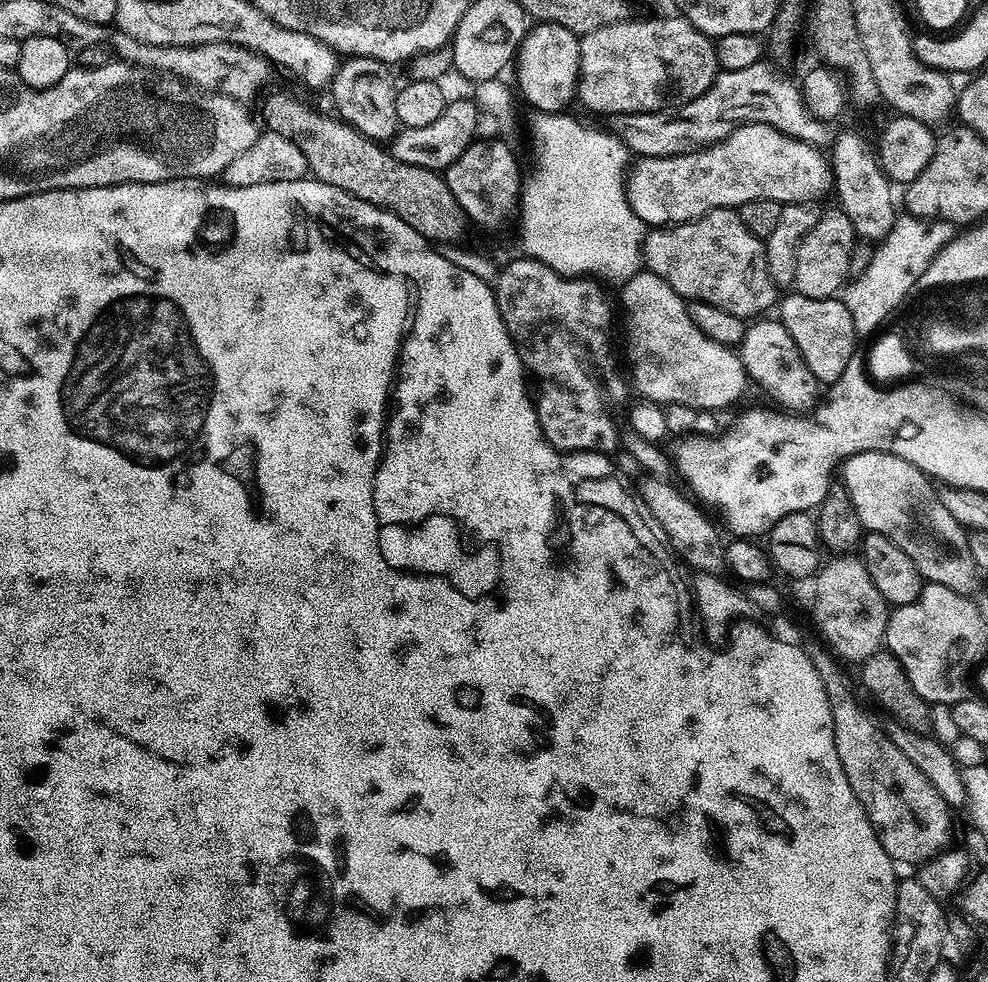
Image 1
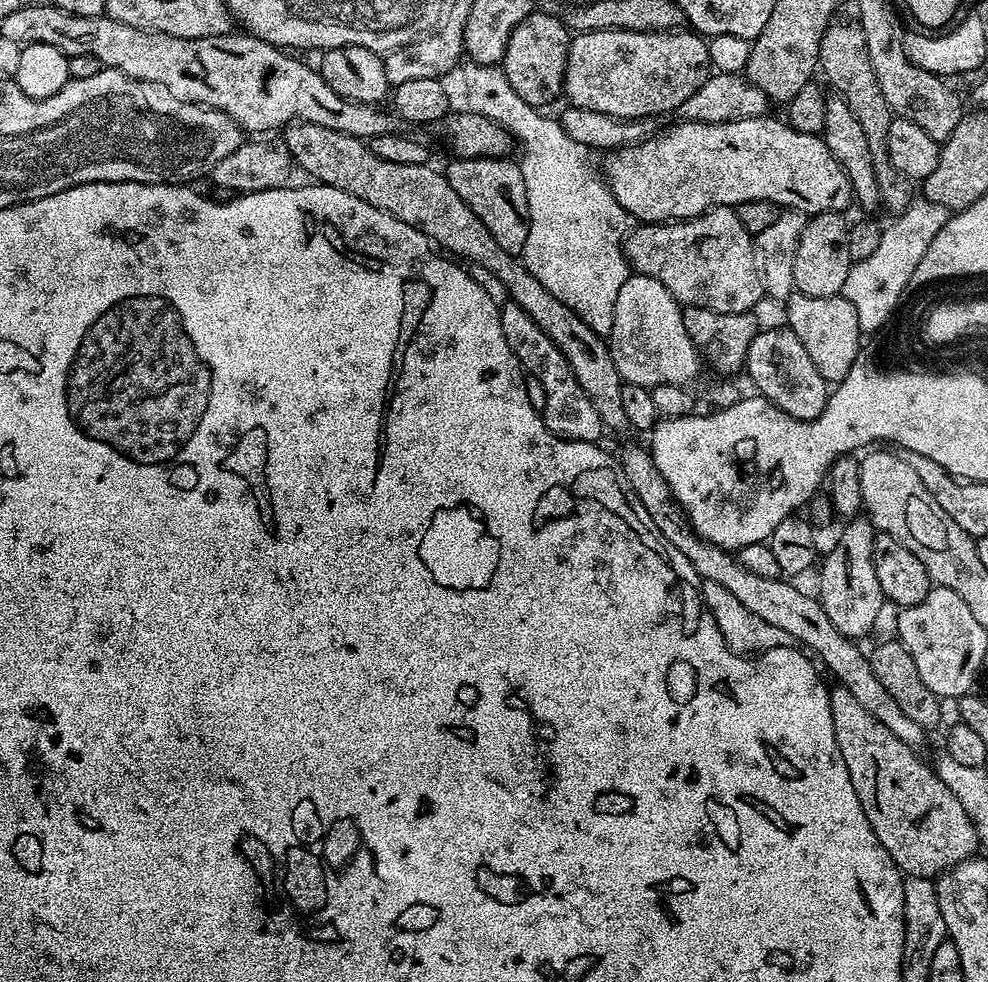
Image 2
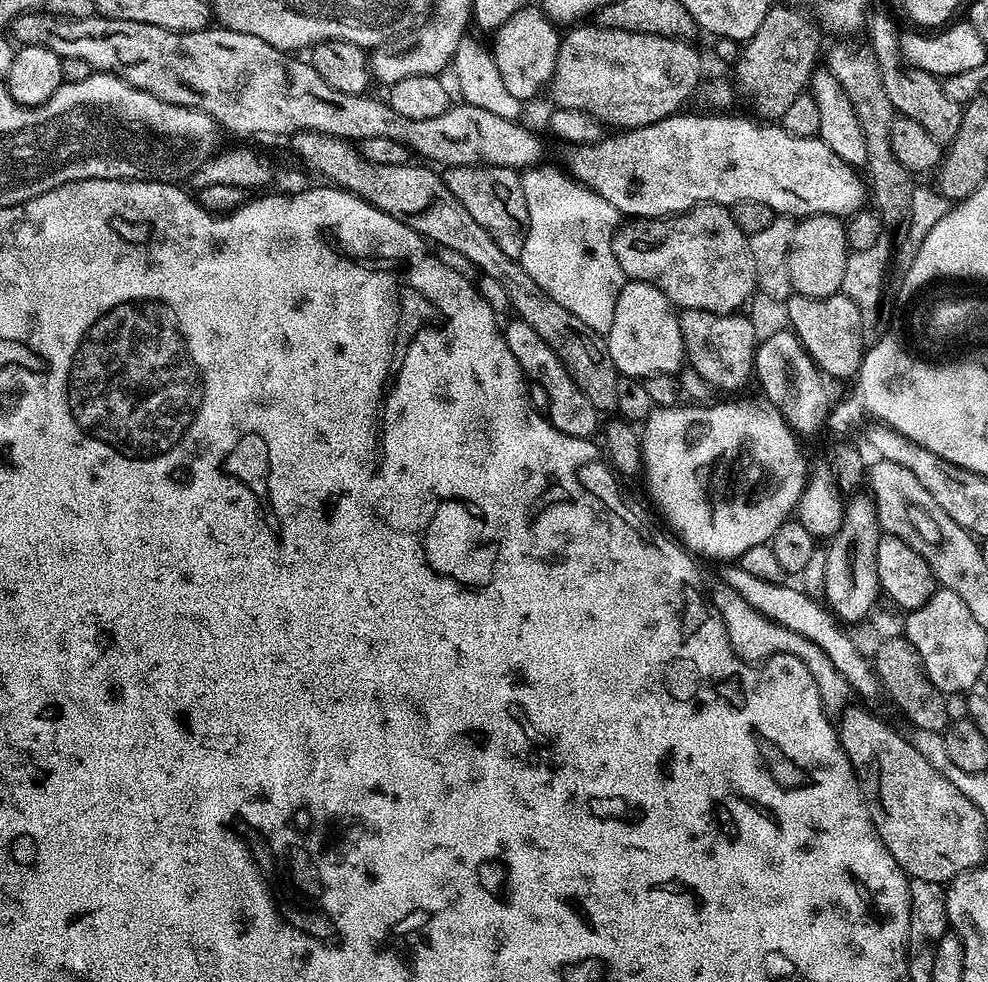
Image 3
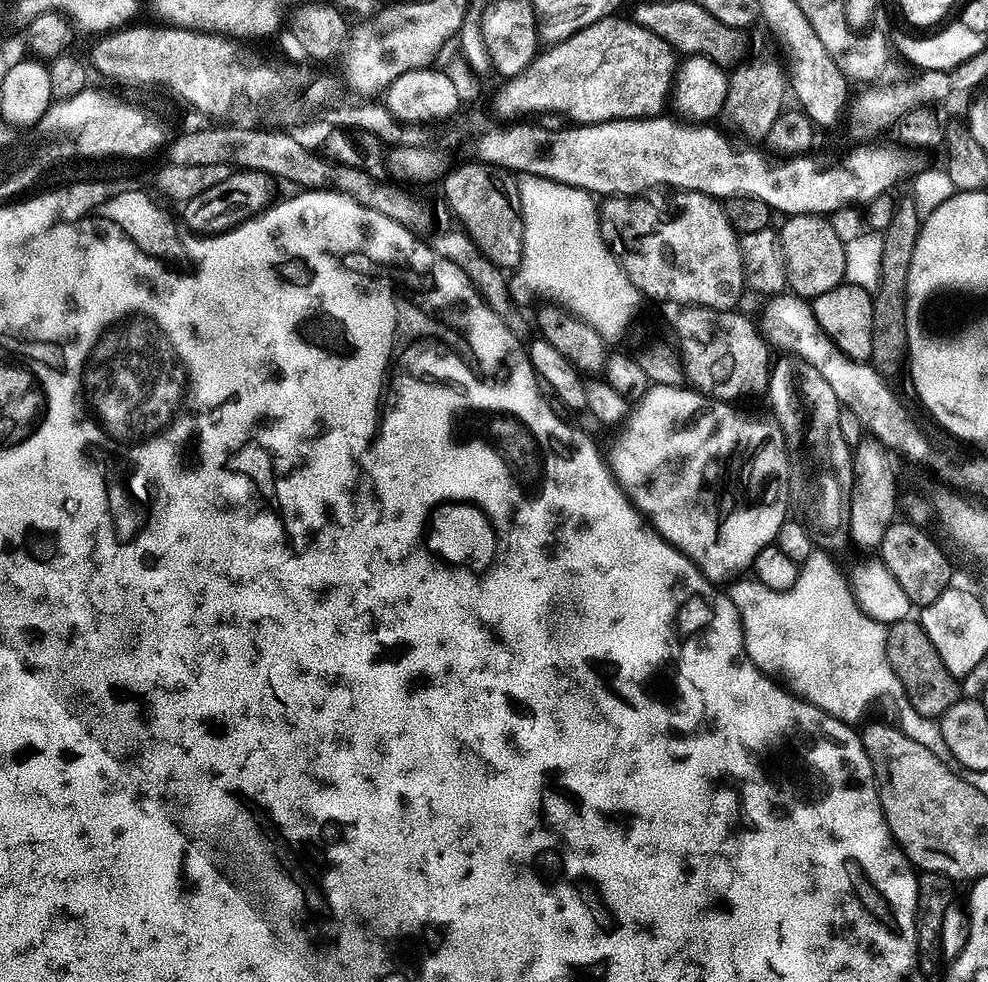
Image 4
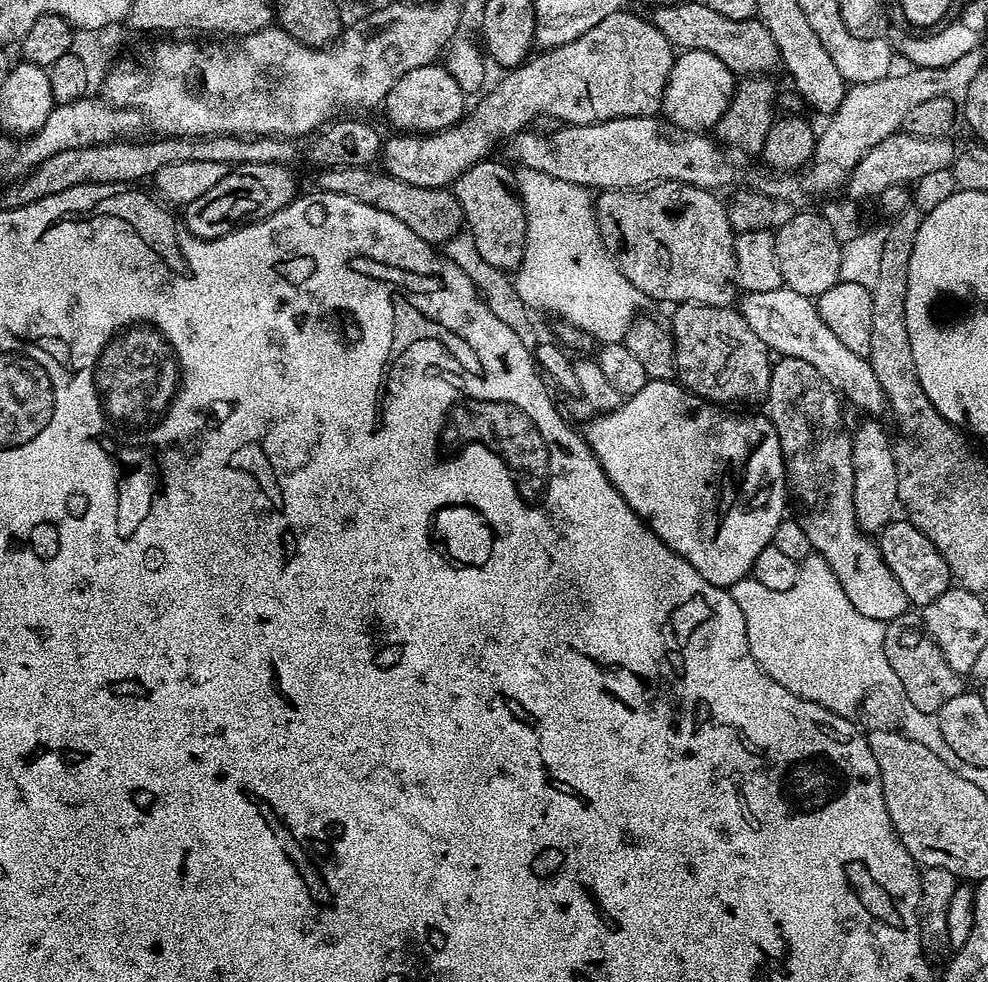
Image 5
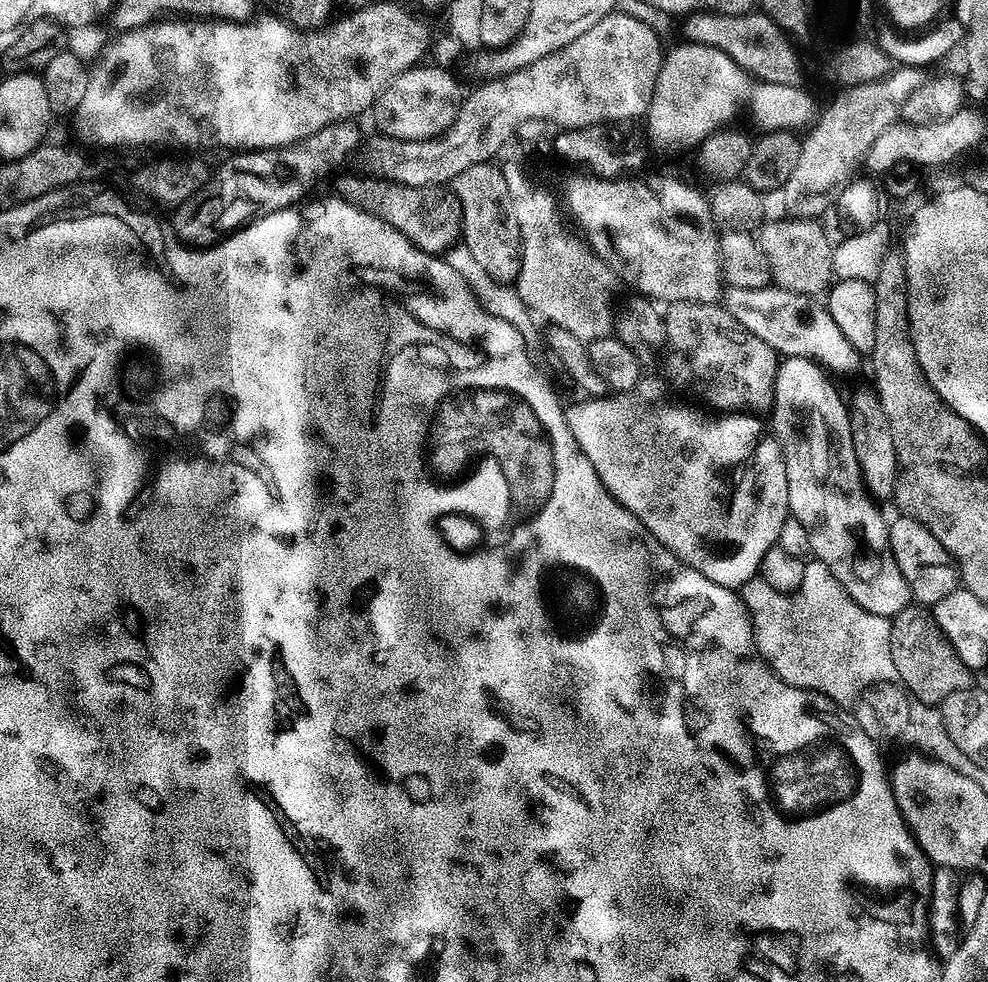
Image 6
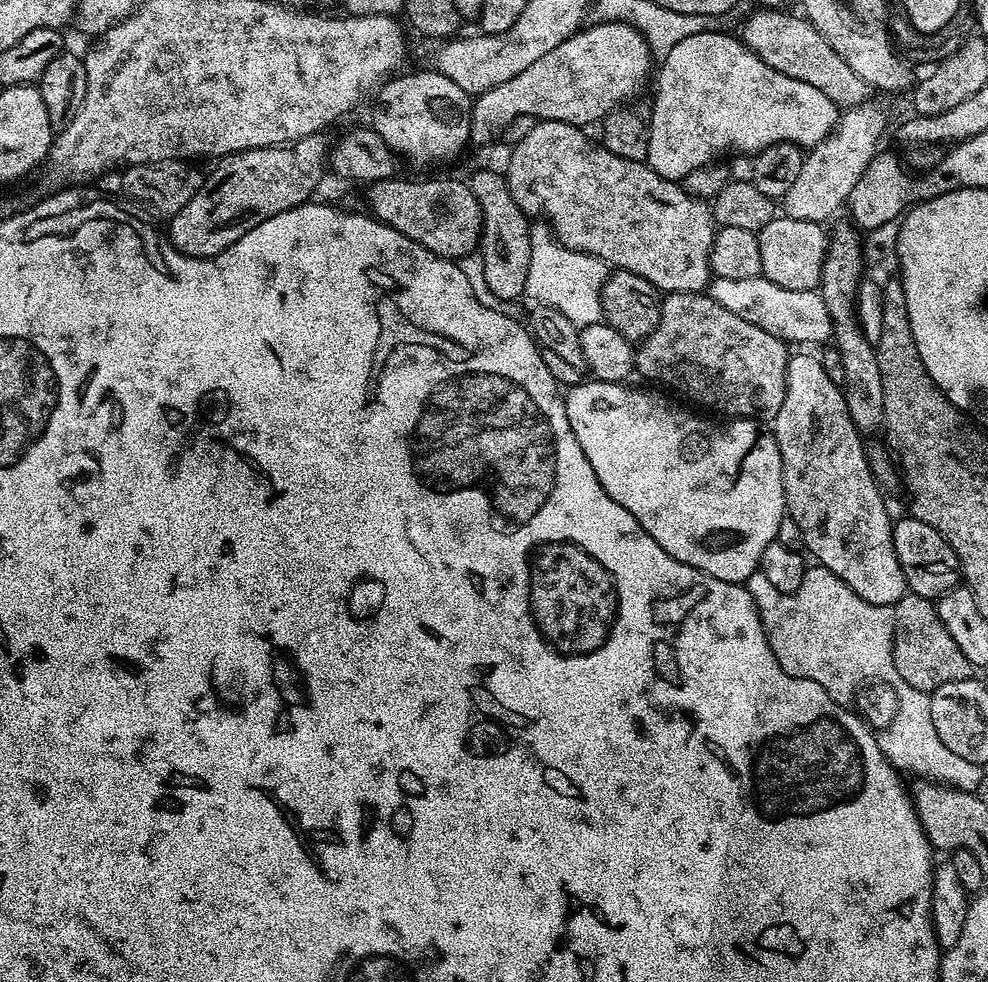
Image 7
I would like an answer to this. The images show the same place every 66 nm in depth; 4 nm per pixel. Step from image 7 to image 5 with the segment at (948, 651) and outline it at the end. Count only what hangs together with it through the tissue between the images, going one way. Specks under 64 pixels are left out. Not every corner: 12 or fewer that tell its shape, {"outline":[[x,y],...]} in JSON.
{"outline":[[887,621],[886,662],[906,698],[936,714],[966,691],[919,623]]}

